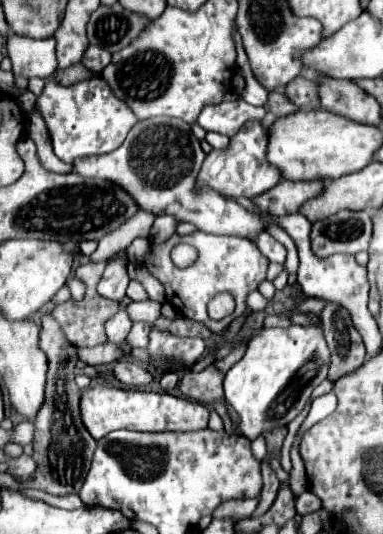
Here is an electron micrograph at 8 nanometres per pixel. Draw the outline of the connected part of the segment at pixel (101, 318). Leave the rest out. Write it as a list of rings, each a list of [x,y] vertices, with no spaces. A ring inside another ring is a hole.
[[[89,262],[89,264],[83,264],[77,268],[75,276],[79,280],[83,280],[87,284],[87,294],[81,302],[75,302],[75,300],[69,300],[69,302],[63,302],[59,306],[53,308],[53,316],[57,318],[57,322],[61,324],[65,336],[69,338],[69,342],[77,348],[85,348],[85,346],[99,346],[99,344],[105,344],[107,342],[107,336],[105,336],[105,328],[103,324],[117,314],[119,310],[119,302],[115,300],[107,300],[103,296],[97,294],[97,282],[101,278],[105,270],[105,262]]]

